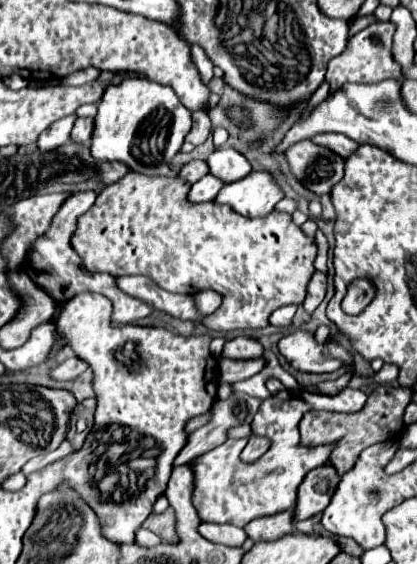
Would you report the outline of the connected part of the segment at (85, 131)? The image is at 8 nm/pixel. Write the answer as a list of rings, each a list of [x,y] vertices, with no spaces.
[[[77,118],[73,132],[71,132],[71,140],[73,142],[89,142],[91,132],[93,132],[93,118]]]

